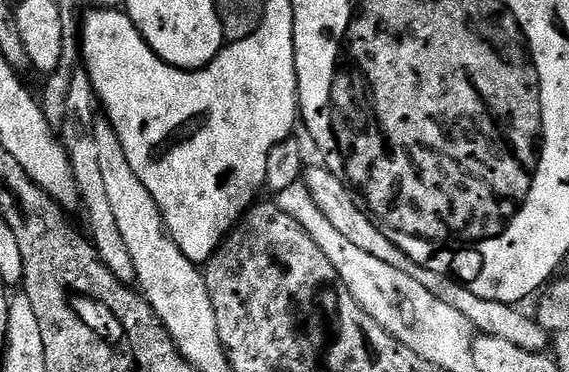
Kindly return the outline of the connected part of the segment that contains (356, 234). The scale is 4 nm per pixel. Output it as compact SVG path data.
M318 166L315 170L310 168L305 171L304 184L312 192L312 200L316 200L316 204L320 204L320 212L324 212L328 216L328 220L332 220L332 224L336 228L340 228L340 232L344 232L344 236L348 236L348 240L352 240L352 244L356 244L356 248L368 252L368 256L376 256L376 260L384 260L384 264L392 264L392 268L396 268L400 272L412 276L420 284L424 284L424 288L428 288L428 292L432 292L432 296L444 300L444 304L448 304L450 308L456 308L469 319L477 331L500 336L504 340L512 340L512 344L525 350L542 352L547 349L548 335L546 329L538 323L537 317L530 315L529 318L528 315L518 311L521 309L506 306L503 302L484 300L473 294L467 286L463 286L451 275L432 272L418 264L416 260L412 260L412 256L408 256L398 248L378 227L378 223L370 217L364 209L363 203L356 197L355 191L341 177L339 178L332 171Z

